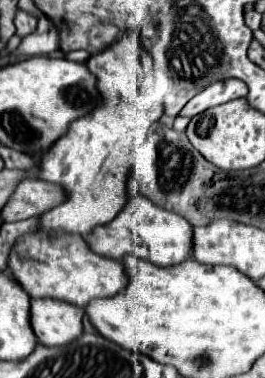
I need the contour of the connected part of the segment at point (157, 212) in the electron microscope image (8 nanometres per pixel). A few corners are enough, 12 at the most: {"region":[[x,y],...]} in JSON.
{"region":[[148,197],[86,233],[94,253],[160,267],[190,257],[192,225]]}

